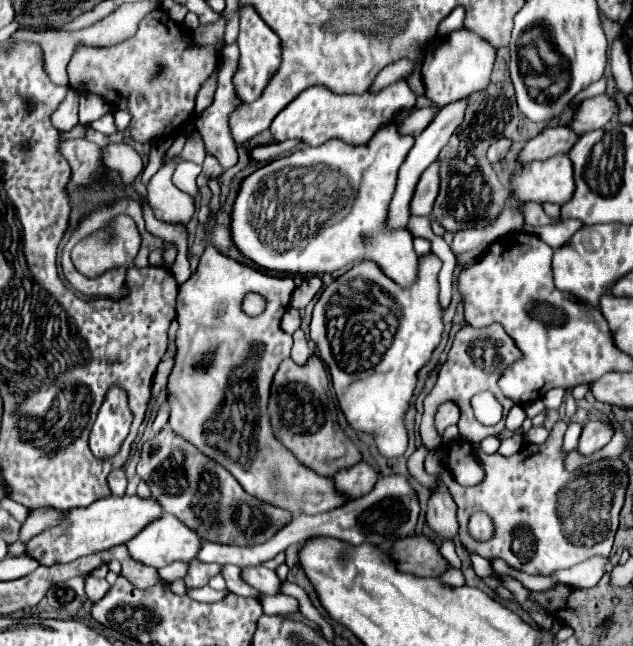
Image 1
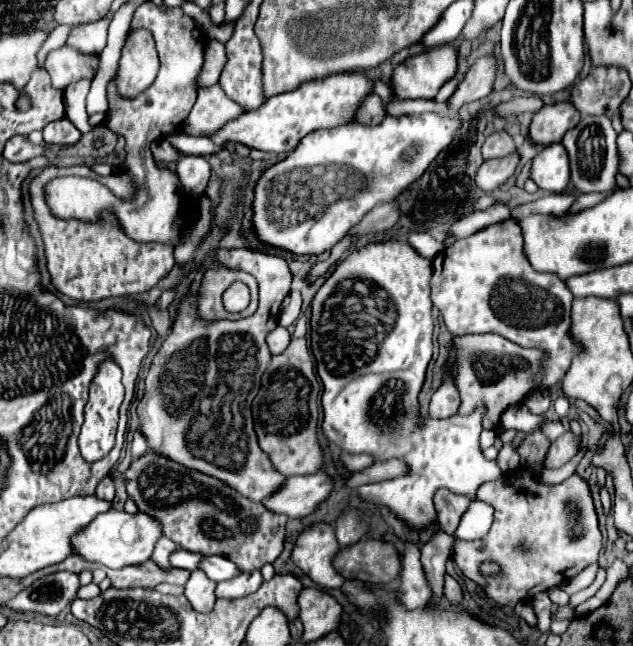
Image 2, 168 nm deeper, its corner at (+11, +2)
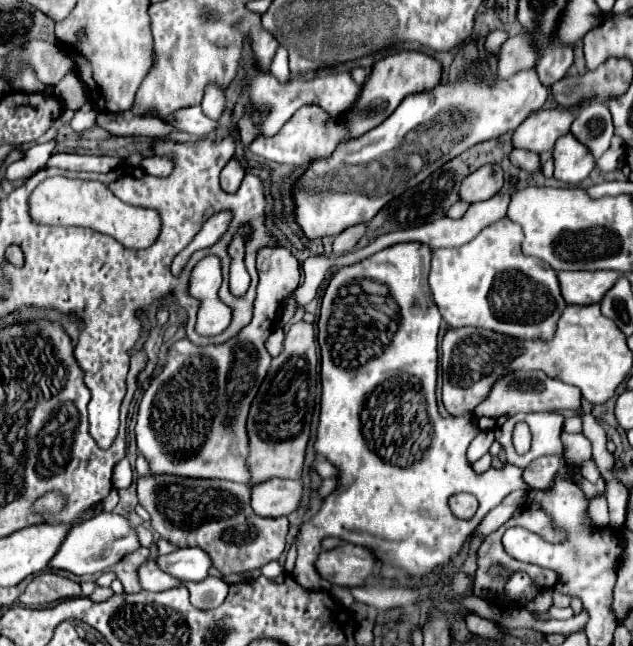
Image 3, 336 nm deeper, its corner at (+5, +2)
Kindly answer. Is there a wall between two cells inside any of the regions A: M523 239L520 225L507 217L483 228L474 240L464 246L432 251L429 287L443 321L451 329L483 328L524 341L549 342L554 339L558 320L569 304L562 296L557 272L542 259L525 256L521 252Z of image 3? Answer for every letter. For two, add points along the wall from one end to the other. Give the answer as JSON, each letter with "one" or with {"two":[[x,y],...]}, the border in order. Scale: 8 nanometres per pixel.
{"A":"one"}

